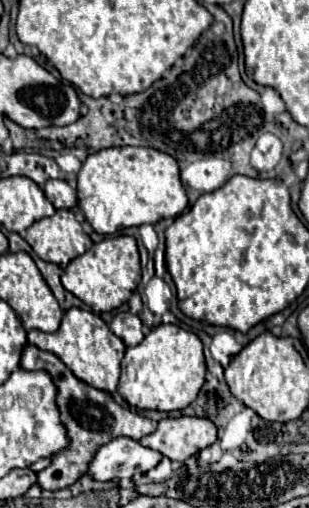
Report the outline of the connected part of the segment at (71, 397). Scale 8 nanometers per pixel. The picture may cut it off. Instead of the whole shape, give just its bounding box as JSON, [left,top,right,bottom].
[21,345,155,491]

